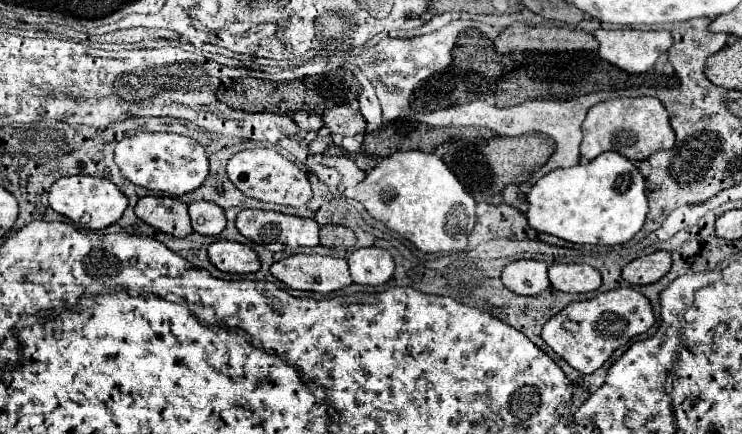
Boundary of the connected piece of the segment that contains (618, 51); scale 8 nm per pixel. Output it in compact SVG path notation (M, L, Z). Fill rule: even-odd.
M597 30L595 38L599 40L599 56L631 74L647 72L673 42L671 32L667 30Z

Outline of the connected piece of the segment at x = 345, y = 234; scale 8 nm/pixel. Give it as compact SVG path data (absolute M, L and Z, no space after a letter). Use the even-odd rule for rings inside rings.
M321 226L319 230L319 238L321 238L321 246L327 248L353 248L355 246L355 234L345 228L345 226Z

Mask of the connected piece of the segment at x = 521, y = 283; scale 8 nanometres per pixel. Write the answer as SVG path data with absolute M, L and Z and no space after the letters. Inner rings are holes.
M517 260L503 268L505 288L519 296L537 296L549 288L547 264L539 260Z

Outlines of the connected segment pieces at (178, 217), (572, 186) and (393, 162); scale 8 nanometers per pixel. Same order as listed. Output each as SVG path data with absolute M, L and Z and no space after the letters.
M145 196L137 202L135 214L149 226L183 238L189 236L191 224L189 224L189 214L187 214L187 204L169 196Z
M603 152L587 164L559 168L539 178L527 194L527 224L573 244L615 246L631 240L647 216L645 178L637 166L617 152Z
M395 152L383 158L365 180L345 190L347 198L363 204L371 218L407 238L425 254L461 252L475 226L475 200L465 192L445 162L429 152Z

